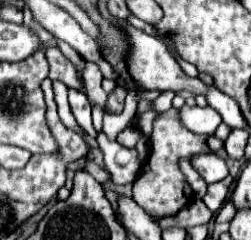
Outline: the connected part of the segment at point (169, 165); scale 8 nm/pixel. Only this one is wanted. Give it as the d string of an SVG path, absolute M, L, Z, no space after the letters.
M168 109L166 113L154 119L154 131L150 135L150 141L152 141L152 149L146 163L142 165L138 179L132 185L132 193L134 193L132 197L136 203L140 203L144 211L148 211L148 215L152 215L152 219L158 219L178 213L192 197L192 189L188 187L182 171L178 169L178 159L190 157L192 153L200 153L200 151L208 153L208 147L204 135L190 133L186 127L182 127L176 109Z

